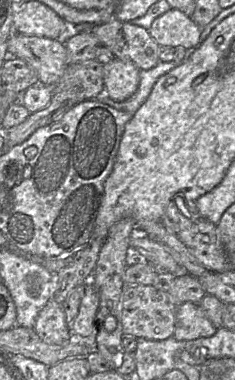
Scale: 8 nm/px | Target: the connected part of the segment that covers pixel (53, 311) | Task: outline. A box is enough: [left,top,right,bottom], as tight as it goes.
[33,298,71,344]

